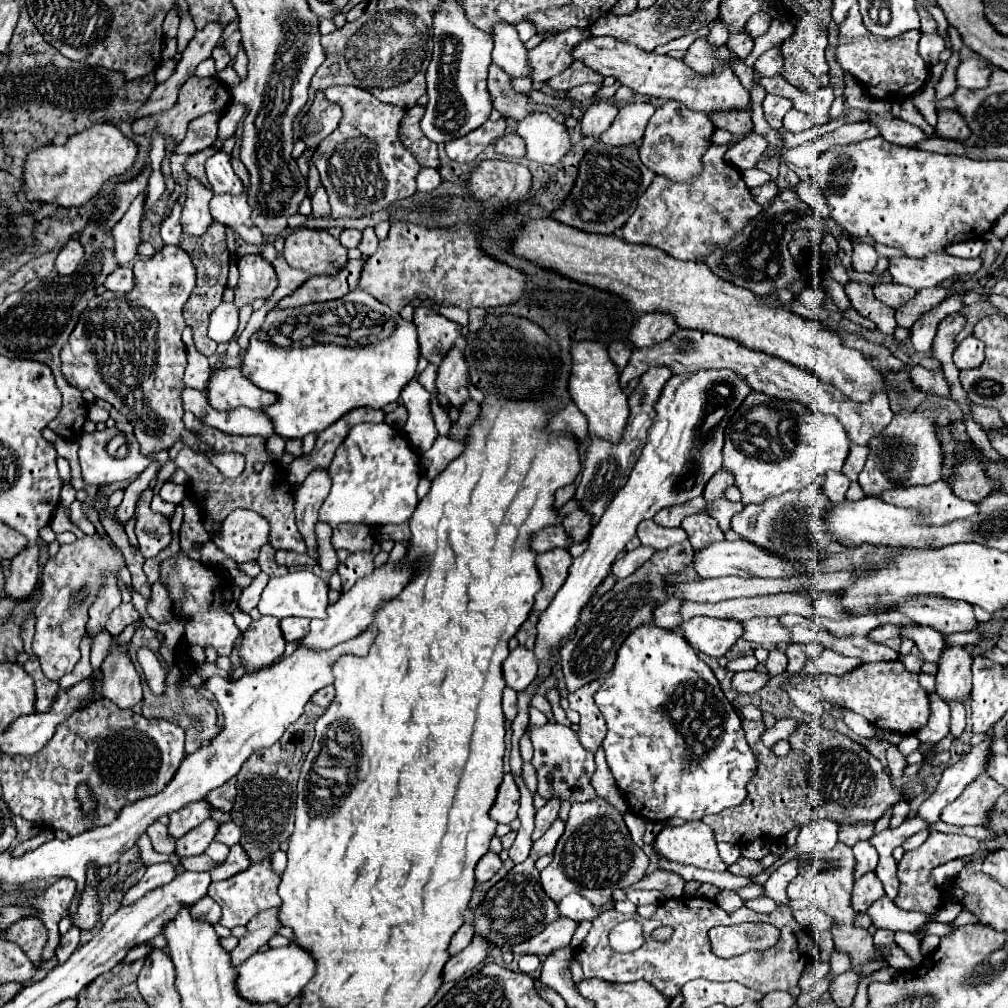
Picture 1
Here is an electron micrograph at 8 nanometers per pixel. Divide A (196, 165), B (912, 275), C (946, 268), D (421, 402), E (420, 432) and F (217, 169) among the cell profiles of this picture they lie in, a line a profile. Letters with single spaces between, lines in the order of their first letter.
A
B C
D E
F

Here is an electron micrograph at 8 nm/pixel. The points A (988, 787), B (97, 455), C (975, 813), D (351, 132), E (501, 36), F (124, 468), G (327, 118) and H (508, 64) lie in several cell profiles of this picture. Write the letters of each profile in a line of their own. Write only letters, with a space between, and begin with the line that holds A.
A C
B F
D
E H
G

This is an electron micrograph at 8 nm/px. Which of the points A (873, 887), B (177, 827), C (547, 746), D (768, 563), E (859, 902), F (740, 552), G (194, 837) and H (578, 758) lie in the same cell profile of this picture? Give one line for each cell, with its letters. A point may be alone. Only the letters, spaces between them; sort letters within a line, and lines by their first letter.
A E
B
C H
D F
G

